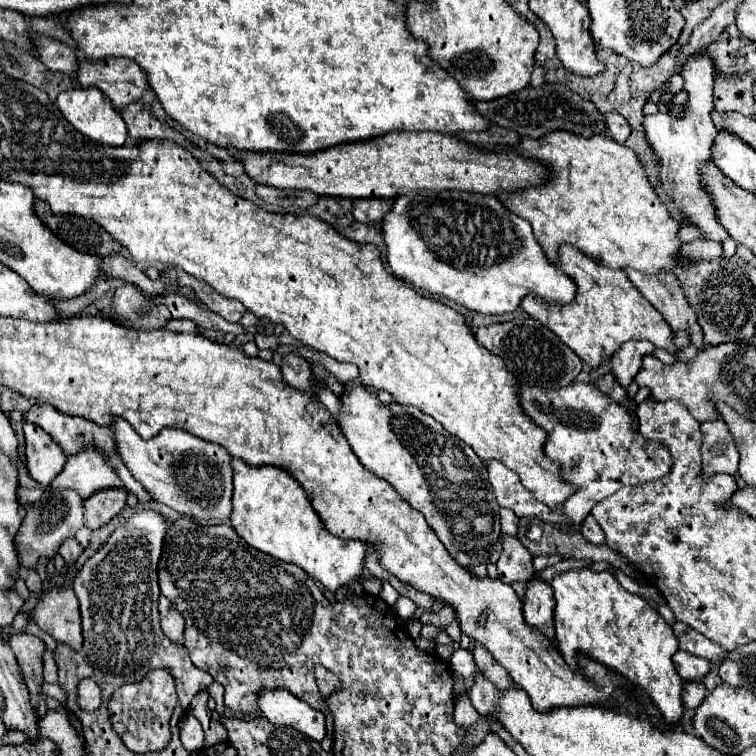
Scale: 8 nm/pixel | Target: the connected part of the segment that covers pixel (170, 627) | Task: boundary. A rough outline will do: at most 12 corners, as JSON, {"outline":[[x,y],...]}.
{"outline":[[159,597],[161,629],[183,641],[185,619],[167,597]]}

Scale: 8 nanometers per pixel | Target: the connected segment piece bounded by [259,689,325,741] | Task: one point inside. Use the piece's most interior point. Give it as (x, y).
(281, 708)

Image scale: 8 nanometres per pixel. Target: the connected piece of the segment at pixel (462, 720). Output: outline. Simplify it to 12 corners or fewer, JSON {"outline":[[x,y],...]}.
{"outline":[[467,691],[455,701],[455,723],[469,727],[479,713]]}

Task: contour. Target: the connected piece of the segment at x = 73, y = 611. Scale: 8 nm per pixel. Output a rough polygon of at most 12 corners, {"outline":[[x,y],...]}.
{"outline":[[47,587],[29,621],[73,649],[83,643],[79,601],[71,587]]}

